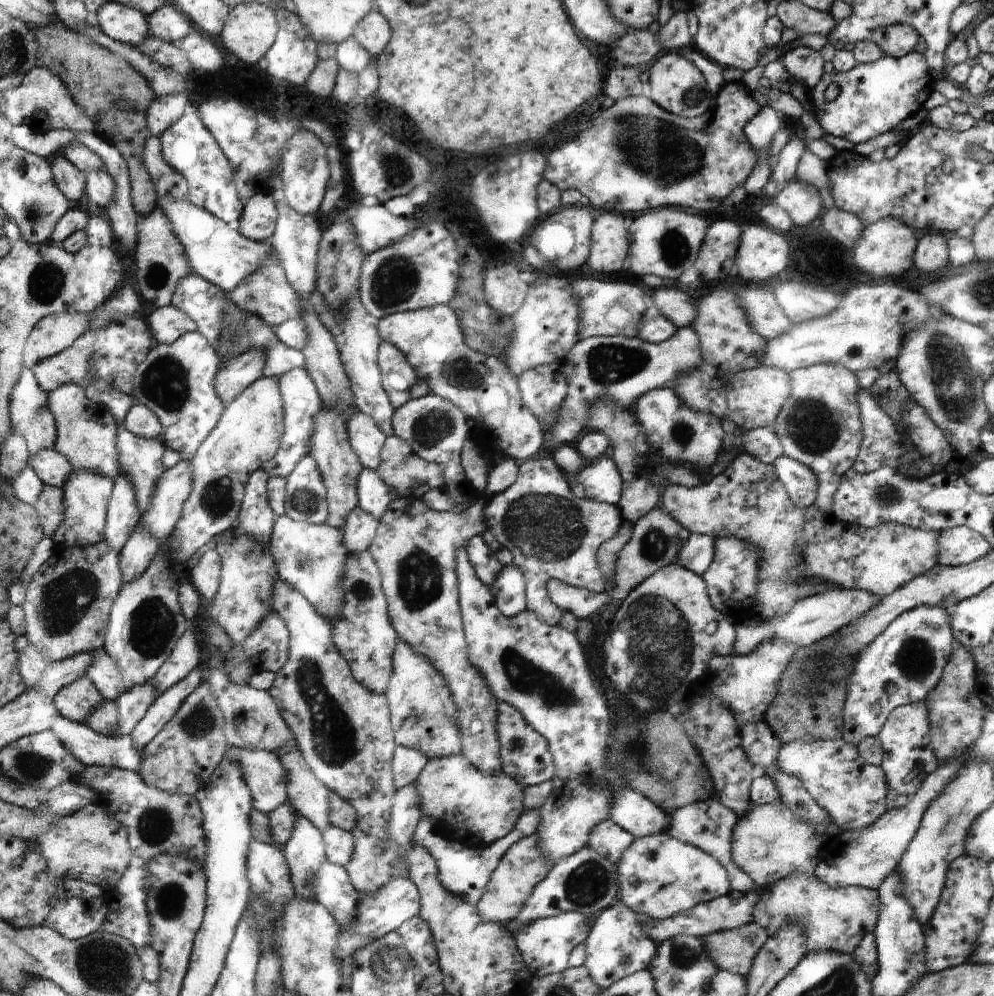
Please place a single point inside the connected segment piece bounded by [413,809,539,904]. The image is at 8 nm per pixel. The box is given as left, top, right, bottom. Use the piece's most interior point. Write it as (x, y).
(465, 872)

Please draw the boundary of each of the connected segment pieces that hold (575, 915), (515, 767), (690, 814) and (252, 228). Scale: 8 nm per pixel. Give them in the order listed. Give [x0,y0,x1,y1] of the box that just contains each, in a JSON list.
[[516,911,590,976],[497,702,557,785],[663,799,758,894],[236,189,279,242]]

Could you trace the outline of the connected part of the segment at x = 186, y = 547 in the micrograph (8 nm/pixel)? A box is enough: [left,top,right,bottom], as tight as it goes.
[169,377,285,565]

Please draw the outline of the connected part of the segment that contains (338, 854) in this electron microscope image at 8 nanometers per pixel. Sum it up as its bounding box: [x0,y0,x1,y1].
[321,825,356,868]

